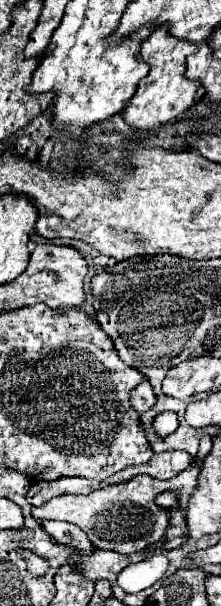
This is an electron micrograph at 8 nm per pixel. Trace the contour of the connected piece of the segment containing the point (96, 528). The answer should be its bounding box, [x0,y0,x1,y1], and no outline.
[32,465,201,555]

